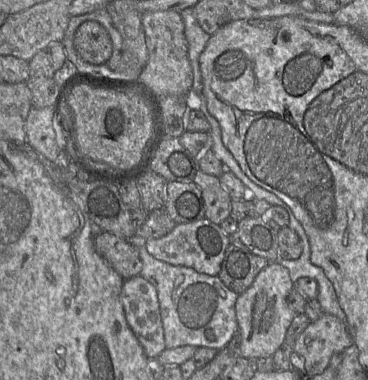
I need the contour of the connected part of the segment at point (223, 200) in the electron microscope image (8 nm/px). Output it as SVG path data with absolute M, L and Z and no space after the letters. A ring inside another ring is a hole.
M198 170L193 181L202 192L205 218L220 225L230 216L232 198L229 193L222 186L218 177L206 174L203 171Z

